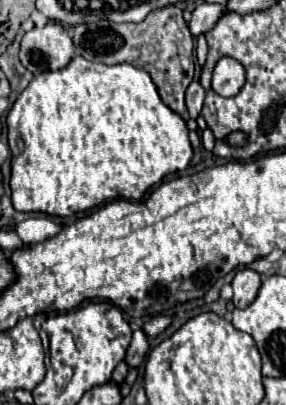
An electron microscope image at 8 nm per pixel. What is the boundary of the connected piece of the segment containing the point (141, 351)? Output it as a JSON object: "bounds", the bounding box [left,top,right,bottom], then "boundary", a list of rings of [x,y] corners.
{"bounds":[125,329,149,367],"boundary":[[[137,329],[133,333],[133,341],[127,349],[127,355],[125,355],[125,361],[129,363],[129,367],[137,367],[143,363],[145,355],[147,355],[147,349],[149,349],[149,341],[147,341],[147,335],[143,329]]]}

